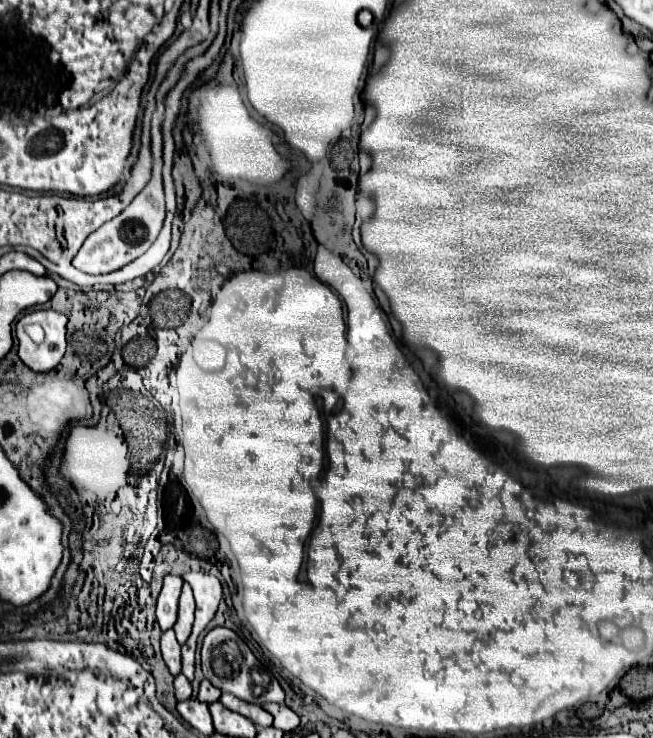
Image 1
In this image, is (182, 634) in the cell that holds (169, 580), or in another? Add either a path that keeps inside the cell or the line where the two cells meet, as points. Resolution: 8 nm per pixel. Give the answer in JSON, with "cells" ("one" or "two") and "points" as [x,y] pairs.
{"cells":"two","points":[[174,628],[174,625],[177,621],[177,610],[181,590],[183,587],[183,582]]}

